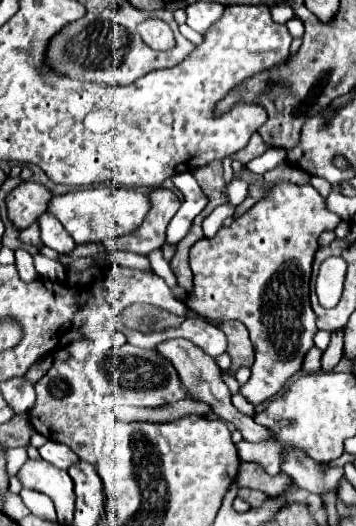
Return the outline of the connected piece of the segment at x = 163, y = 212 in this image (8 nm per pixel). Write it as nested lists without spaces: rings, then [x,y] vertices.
[[[153,188],[149,192],[149,214],[145,222],[133,230],[133,234],[125,234],[115,240],[105,240],[103,246],[107,252],[135,252],[135,254],[149,254],[163,246],[165,242],[165,228],[173,214],[179,210],[179,198],[169,188]]]

